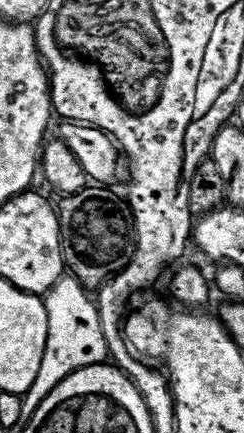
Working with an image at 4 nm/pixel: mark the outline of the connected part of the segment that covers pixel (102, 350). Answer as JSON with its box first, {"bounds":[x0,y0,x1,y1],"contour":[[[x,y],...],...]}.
{"bounds":[21,273,109,416],"contour":[[[65,273],[42,296],[47,314],[45,353],[41,353],[41,365],[37,369],[37,377],[33,377],[33,385],[29,385],[27,392],[21,396],[24,416],[32,415],[39,402],[62,379],[69,377],[69,373],[108,358],[109,350],[102,335],[99,309],[96,300],[91,295],[87,296],[86,289],[74,274]]]}

